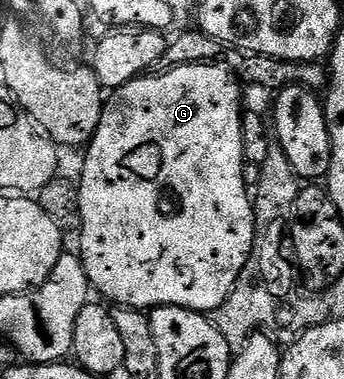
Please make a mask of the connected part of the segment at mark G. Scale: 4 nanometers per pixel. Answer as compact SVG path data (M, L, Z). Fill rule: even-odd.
M221 63L203 65L184 65L178 69L166 69L154 75L142 75L134 81L128 81L113 97L104 102L101 110L101 122L92 141L87 146L89 154L85 157L85 166L81 169L79 192L81 195L81 249L79 256L87 271L87 279L94 290L106 297L106 302L126 309L152 311L162 305L174 305L184 309L195 309L208 314L228 299L229 293L236 287L236 281L248 263L253 251L253 242L257 236L257 223L253 216L253 202L250 190L243 183L243 135L241 134L241 89L242 82Z

